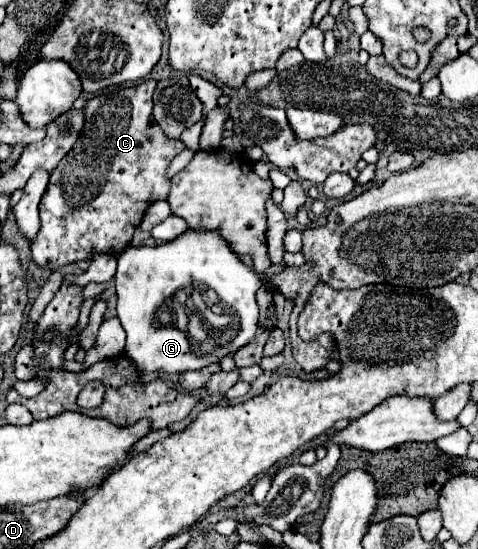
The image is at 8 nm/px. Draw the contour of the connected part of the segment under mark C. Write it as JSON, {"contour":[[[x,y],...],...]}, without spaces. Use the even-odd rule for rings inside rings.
{"contour":[[[156,81],[122,87],[96,95],[84,105],[84,129],[74,147],[52,171],[48,189],[40,201],[40,233],[32,243],[32,259],[50,271],[62,265],[92,259],[98,253],[118,255],[130,245],[134,229],[140,225],[144,211],[158,199],[166,199],[170,181],[164,177],[170,161],[184,149],[180,141],[170,141],[160,125],[152,119],[152,93]]]}

